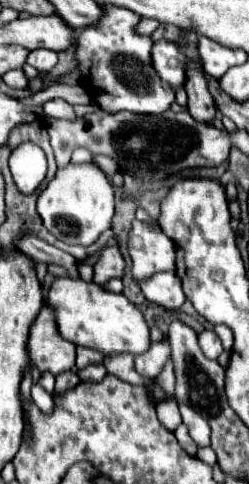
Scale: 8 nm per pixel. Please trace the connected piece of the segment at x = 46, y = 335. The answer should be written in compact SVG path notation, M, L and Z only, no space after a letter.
M50 304L42 306L30 328L28 352L30 362L36 364L40 372L52 372L54 376L58 376L74 368L76 346L60 336Z

